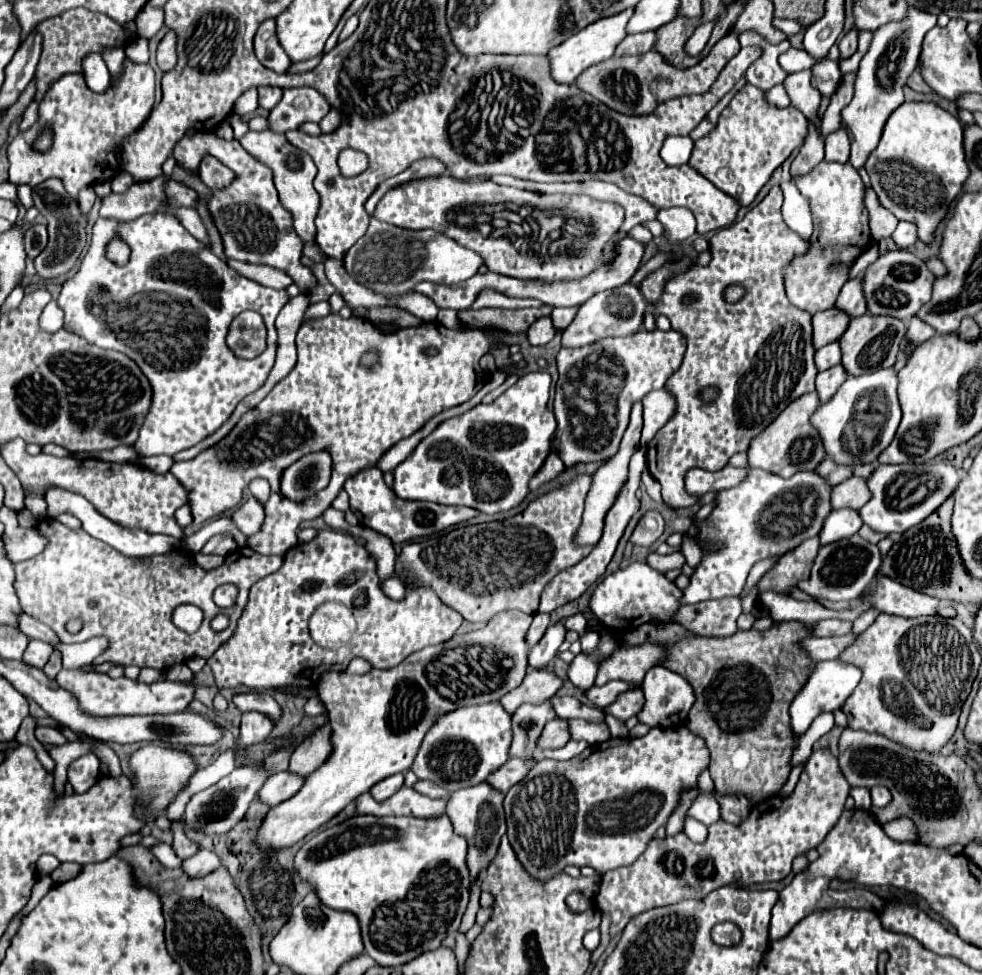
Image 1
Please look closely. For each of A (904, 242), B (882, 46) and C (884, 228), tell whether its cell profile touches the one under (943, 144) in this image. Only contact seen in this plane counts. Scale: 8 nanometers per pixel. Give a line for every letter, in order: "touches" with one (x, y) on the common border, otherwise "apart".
A: touches (913, 224)
B: touches (882, 132)
C: touches (883, 206)

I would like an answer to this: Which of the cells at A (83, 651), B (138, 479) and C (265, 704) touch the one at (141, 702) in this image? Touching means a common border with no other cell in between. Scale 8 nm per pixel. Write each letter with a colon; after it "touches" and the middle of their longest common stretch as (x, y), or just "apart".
A: touches (71, 668)
B: apart
C: apart

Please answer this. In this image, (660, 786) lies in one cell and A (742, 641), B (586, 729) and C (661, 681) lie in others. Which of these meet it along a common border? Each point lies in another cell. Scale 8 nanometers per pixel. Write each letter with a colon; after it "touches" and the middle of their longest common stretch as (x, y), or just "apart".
A: touches (703, 742)
B: touches (601, 743)
C: touches (677, 726)

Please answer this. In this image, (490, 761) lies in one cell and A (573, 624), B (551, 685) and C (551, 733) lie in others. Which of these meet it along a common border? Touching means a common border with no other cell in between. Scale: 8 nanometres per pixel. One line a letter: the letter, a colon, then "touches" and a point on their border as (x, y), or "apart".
A: apart
B: touches (504, 708)
C: apart

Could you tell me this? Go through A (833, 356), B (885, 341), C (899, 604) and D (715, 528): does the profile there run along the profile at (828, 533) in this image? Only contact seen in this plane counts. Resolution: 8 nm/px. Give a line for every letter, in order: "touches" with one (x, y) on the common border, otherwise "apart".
A: apart
B: apart
C: apart
D: touches (823, 522)

